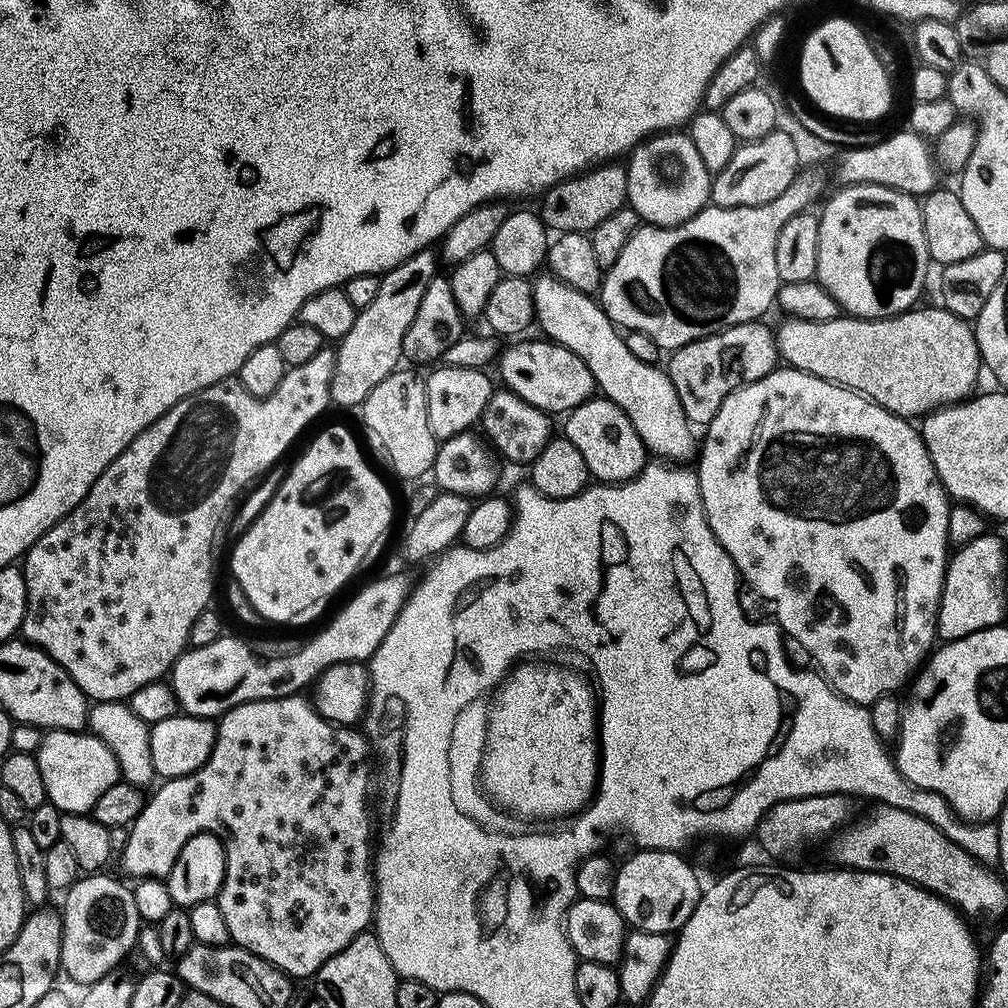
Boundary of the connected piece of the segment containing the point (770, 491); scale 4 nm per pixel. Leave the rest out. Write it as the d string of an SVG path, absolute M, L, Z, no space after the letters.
M777 366L770 374L766 374L766 378L758 378L758 382L750 382L746 386L739 388L738 391L729 394L726 402L722 402L718 414L714 414L714 418L706 426L705 432L708 433L702 436L702 443L698 448L698 461L700 460L698 475L700 477L700 493L702 494L702 502L704 503L704 513L708 519L710 530L714 534L714 538L718 538L722 550L726 550L726 554L730 554L739 579L747 587L749 584L762 599L769 600L772 603L772 612L776 615L773 617L775 623L780 625L781 633L789 641L797 640L812 655L813 662L817 664L813 665L818 669L820 675L832 685L832 689L839 696L844 696L848 700L853 700L856 704L865 706L870 706L875 700L883 696L899 693L899 688L902 687L901 689L903 689L915 677L916 673L920 671L924 661L928 659L938 640L936 635L936 619L938 618L940 599L942 598L942 590L944 589L944 573L948 570L948 561L950 559L950 545L948 543L948 509L950 507L950 497L945 492L942 482L934 470L934 462L930 462L930 454L926 450L921 433L917 429L915 432L908 424L911 423L905 417L895 416L890 410L878 406L872 400L867 400L860 392L852 392L849 388L843 388L840 384L823 380L814 374L803 372L797 368Z

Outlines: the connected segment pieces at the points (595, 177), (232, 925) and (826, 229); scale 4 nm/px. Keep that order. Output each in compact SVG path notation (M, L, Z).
M620 162L595 165L569 180L558 182L539 197L538 215L548 230L591 234L596 227L628 204L628 169Z
M303 695L287 696L277 700L259 700L234 706L216 724L216 741L210 758L198 770L185 776L173 776L165 779L164 784L153 796L149 795L138 818L127 829L128 841L124 844L124 853L120 864L132 875L132 878L167 878L182 846L194 834L209 832L222 842L224 847L224 885L220 887L218 903L222 918L226 918L226 927L230 929L230 941L238 948L245 948L250 954L270 962L275 968L281 968L289 977L315 977L328 957L341 952L358 934L369 931L376 914L376 882L374 879L374 840L372 844L372 808L368 805L368 795L372 792L372 764L368 761L370 744L355 727L333 722L322 716L311 699L303 700Z
M850 184L839 189L818 212L818 266L815 279L857 320L884 320L917 307L928 280L930 257L922 222L921 201L902 190L877 184Z

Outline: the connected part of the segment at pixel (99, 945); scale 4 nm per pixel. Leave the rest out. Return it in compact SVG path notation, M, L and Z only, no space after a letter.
M84 874L74 885L63 893L64 908L62 907L62 950L60 951L60 967L63 975L77 980L80 986L87 986L98 982L106 974L117 971L120 964L128 956L128 951L136 944L140 936L142 921L138 914L138 906L134 906L134 894L129 885L115 880L104 874Z

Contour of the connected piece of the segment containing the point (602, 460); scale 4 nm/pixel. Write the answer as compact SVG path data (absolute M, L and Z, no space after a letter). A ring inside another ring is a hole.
M603 398L584 401L568 412L566 419L563 439L574 442L578 454L582 454L586 462L589 477L596 479L597 476L600 484L623 484L626 480L634 479L646 467L650 453L644 447L642 438L638 438L638 430L634 430L630 418L626 418L626 414L614 402Z

